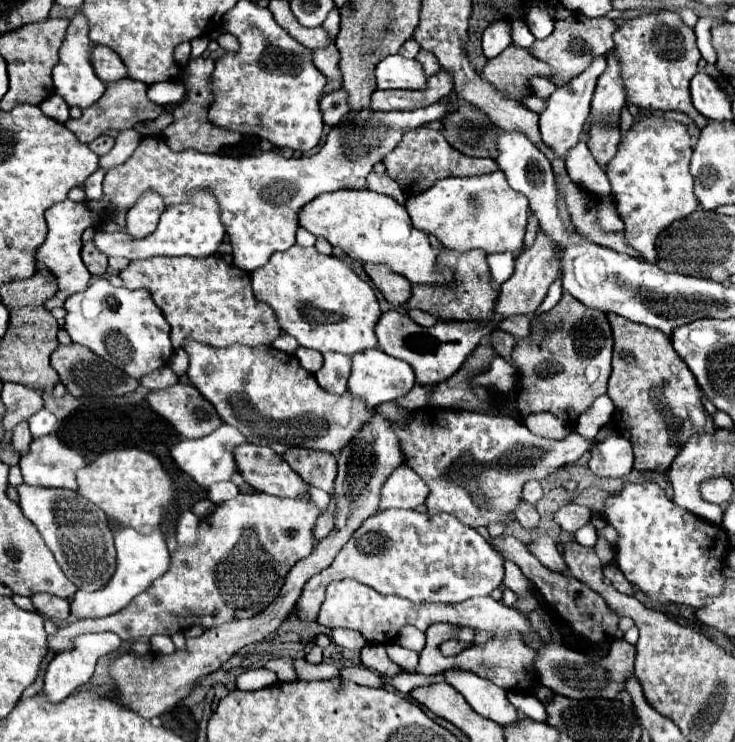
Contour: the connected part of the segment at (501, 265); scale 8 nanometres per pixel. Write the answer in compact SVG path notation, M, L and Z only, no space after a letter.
M490 253L488 255L488 267L490 267L492 279L498 285L502 285L514 273L514 255L512 253Z

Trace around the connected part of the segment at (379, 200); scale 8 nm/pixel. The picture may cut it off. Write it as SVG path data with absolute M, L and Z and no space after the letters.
M338 189L334 193L324 193L300 209L298 221L300 221L300 227L308 229L316 237L324 237L332 247L342 249L354 261L386 265L394 273L406 277L412 285L432 285L432 283L434 285L442 285L442 283L452 285L454 283L454 271L450 267L434 267L440 251L432 249L426 233L414 229L410 215L406 213L406 207L388 195L378 195L370 189Z

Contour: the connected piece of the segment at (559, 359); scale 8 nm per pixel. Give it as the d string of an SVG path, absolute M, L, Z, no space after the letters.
M566 291L552 311L538 315L538 323L546 325L544 339L520 339L512 351L512 361L520 367L518 393L514 403L510 403L512 415L524 419L530 413L546 411L562 419L566 425L574 425L576 419L590 409L594 399L606 393L606 383L612 371L610 323L606 313L582 305Z

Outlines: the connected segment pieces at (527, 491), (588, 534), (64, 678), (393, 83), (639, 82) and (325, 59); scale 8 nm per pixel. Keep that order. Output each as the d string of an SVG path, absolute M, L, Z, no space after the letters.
M528 481L528 483L524 485L522 499L524 499L526 503L536 505L536 503L542 499L542 495L544 495L544 489L542 489L542 485L540 485L538 481Z
M586 523L582 529L578 529L576 531L576 541L578 543L582 543L582 545L594 545L596 543L596 529L594 529L594 525L592 523Z
M106 631L106 633L80 633L72 639L72 649L70 651L64 651L64 653L56 653L54 659L50 661L48 669L46 669L46 675L44 675L44 687L42 687L42 695L50 701L50 703L58 703L66 697L70 697L80 685L88 683L88 679L92 677L94 673L94 667L96 667L96 661L102 657L102 655L108 655L112 651L116 651L120 645L122 645L122 639L112 633L112 631Z
M388 55L376 65L376 87L378 89L424 89L426 75L416 59L402 55Z
M656 11L626 21L616 31L614 53L622 65L622 77L628 91L628 103L640 105L648 111L682 111L688 113L698 127L708 123L698 115L690 101L690 79L698 71L700 51L696 47L696 35L686 27L678 13Z
M334 43L324 47L324 49L314 51L316 67L328 77L324 93L330 93L330 91L334 91L334 89L338 89L342 85L342 73L340 73L338 61L340 61L340 55L338 55L338 47Z

